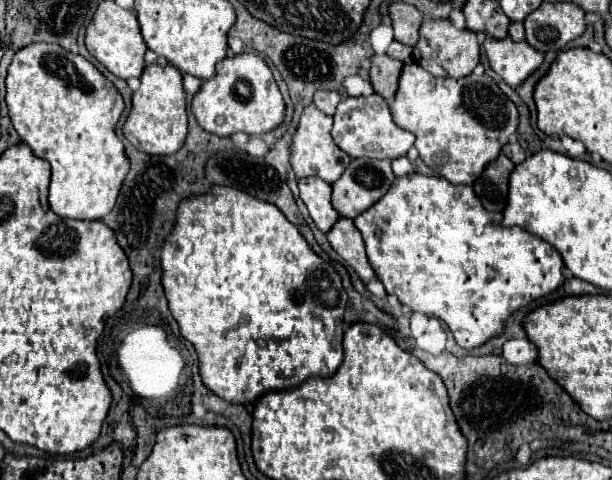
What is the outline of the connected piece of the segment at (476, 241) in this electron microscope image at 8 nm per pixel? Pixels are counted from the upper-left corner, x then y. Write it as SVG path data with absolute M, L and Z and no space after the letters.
M418 172L414 174L408 174L408 176L402 176L402 178L396 178L396 182L390 186L388 194L382 196L374 206L370 206L368 210L364 210L360 216L356 216L354 220L354 226L362 232L362 238L364 238L364 244L366 244L366 254L368 254L368 260L372 264L372 268L376 270L378 278L382 280L384 288L388 294L394 294L400 298L400 302L410 308L412 312L424 312L428 316L434 316L438 320L442 320L450 332L454 334L454 340L460 348L466 348L466 350L472 350L472 348L478 348L482 344L486 344L488 340L500 336L506 328L506 320L520 308L528 306L530 302L534 300L540 300L544 296L550 296L552 292L556 292L566 276L564 276L564 260L560 258L560 252L556 248L552 248L548 242L540 240L538 236L522 230L520 226L512 226L512 228L506 228L502 224L502 214L492 214L488 210L484 210L484 206L480 206L480 200L476 198L472 186L454 186L450 184L446 178L440 178L440 176L422 176Z

